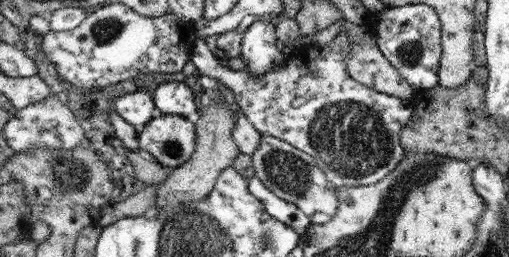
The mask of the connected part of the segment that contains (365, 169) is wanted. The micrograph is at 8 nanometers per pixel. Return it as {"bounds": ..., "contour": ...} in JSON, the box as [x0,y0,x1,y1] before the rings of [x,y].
{"bounds":[189,27,412,187],"contour":[[[344,27],[340,30],[340,32],[330,41],[326,43],[326,45],[317,45],[307,44],[302,47],[294,47],[290,53],[290,55],[275,69],[272,71],[267,71],[265,74],[258,76],[255,78],[246,68],[242,70],[233,70],[228,65],[222,66],[219,62],[219,58],[214,56],[212,52],[208,49],[206,42],[204,39],[198,37],[194,42],[192,49],[190,51],[189,59],[192,60],[192,63],[196,65],[198,71],[202,75],[208,75],[208,77],[212,77],[212,79],[216,79],[216,81],[220,81],[223,87],[231,89],[234,94],[235,103],[240,107],[239,111],[244,113],[246,119],[261,133],[261,135],[268,135],[275,137],[276,139],[281,139],[290,145],[296,147],[296,149],[300,149],[304,153],[308,153],[315,160],[315,163],[318,164],[318,168],[324,175],[326,175],[326,179],[331,183],[334,187],[360,187],[360,186],[368,186],[376,182],[380,182],[382,179],[387,178],[389,174],[392,173],[402,161],[402,157],[405,153],[404,148],[400,145],[400,131],[402,131],[402,127],[408,123],[408,119],[410,119],[410,115],[412,115],[412,98],[402,99],[393,95],[385,94],[384,92],[379,92],[369,88],[367,85],[360,83],[359,80],[356,80],[350,72],[347,70],[347,55],[349,55],[349,49],[351,49],[351,43],[347,38],[347,32],[344,30]]]}

